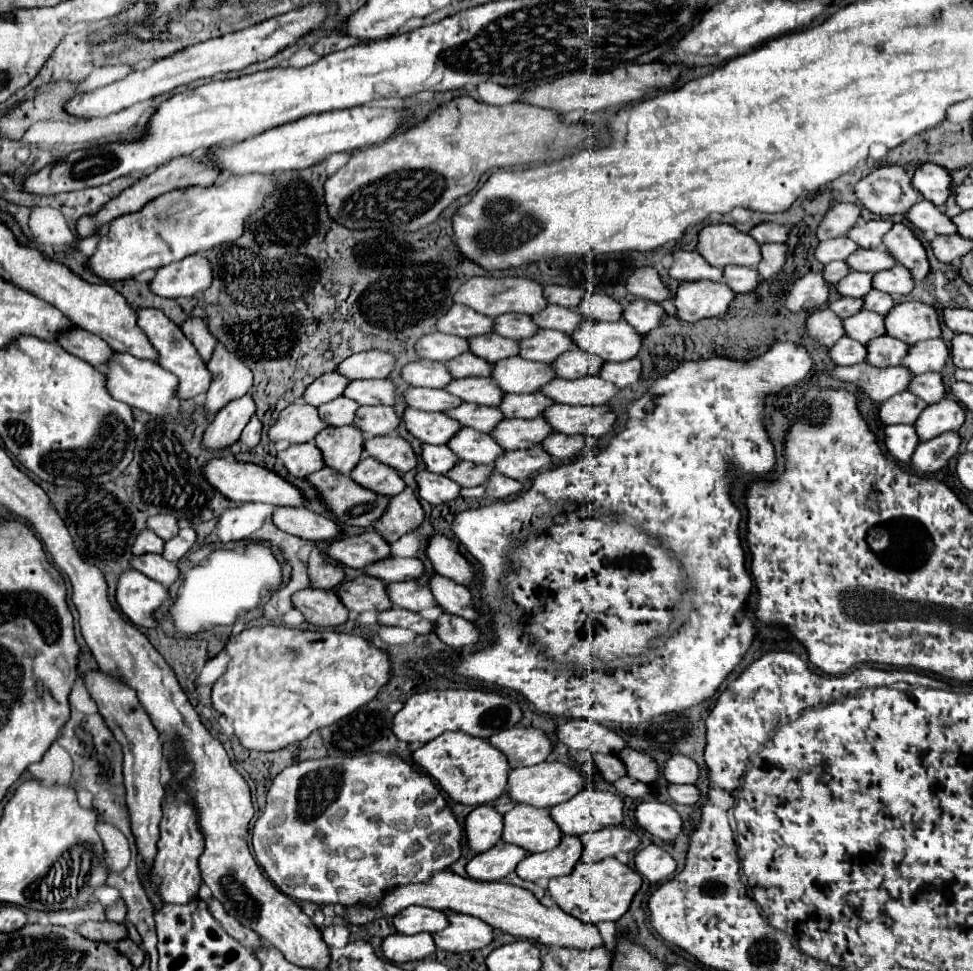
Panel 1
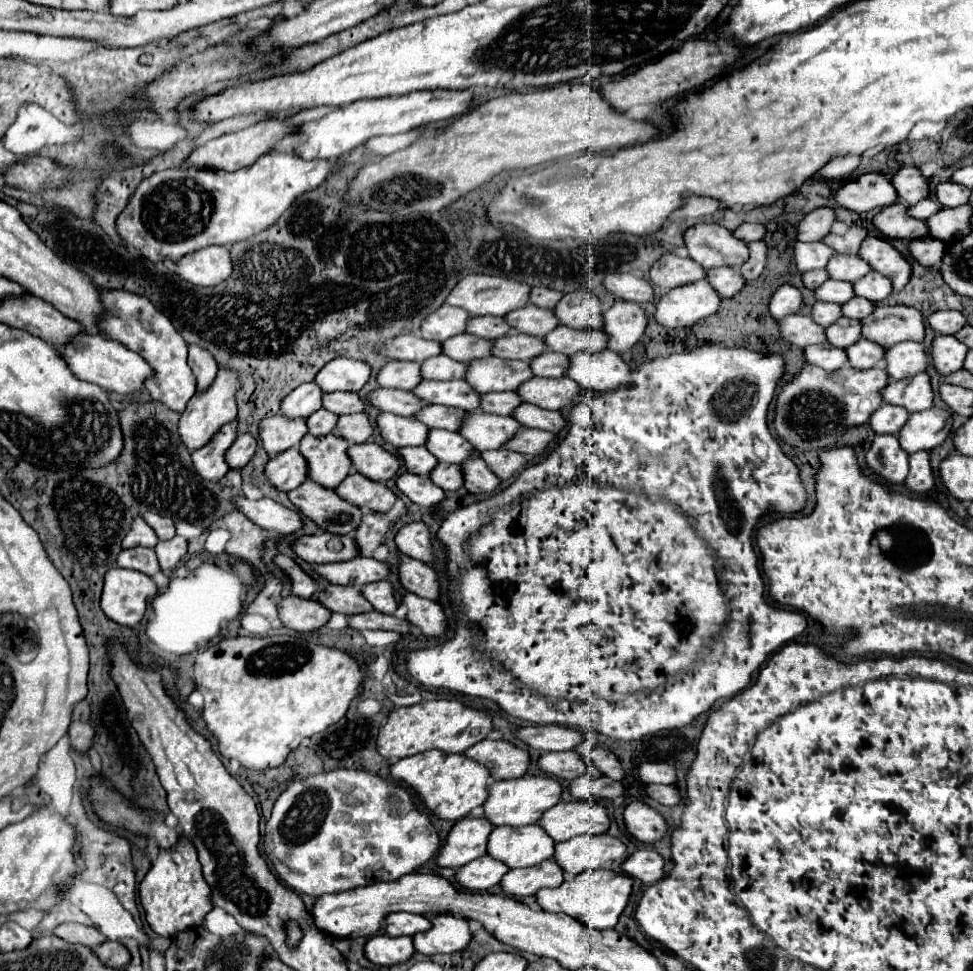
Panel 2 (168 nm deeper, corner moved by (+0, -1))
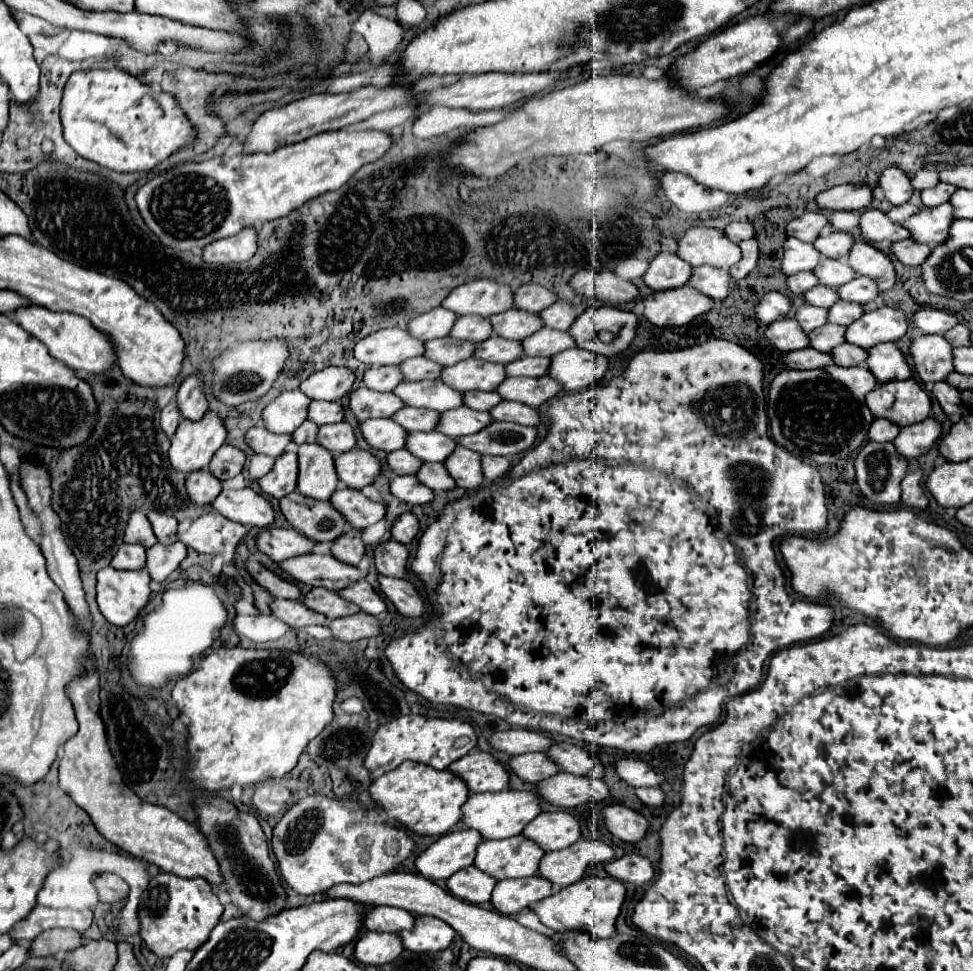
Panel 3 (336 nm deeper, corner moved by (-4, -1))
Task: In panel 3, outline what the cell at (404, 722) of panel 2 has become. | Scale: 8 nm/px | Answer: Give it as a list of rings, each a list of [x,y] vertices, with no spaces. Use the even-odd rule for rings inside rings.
[[[400,715],[390,723],[384,723],[376,731],[372,739],[372,747],[364,759],[364,765],[372,771],[376,769],[392,771],[400,763],[412,759],[412,761],[428,763],[434,769],[446,769],[450,763],[454,763],[456,759],[472,751],[476,747],[476,741],[478,741],[476,731],[466,721],[454,717],[442,719],[442,717],[428,717],[428,715]]]

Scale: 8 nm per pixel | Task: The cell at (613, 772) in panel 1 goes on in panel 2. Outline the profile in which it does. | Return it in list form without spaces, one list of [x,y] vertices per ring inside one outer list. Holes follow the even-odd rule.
[[[562,751],[562,753],[546,753],[540,755],[538,759],[538,769],[550,777],[556,779],[574,779],[576,775],[584,775],[584,773],[592,773],[596,777],[600,777],[598,771],[584,767],[584,763],[580,763],[580,755],[576,755],[576,751]]]

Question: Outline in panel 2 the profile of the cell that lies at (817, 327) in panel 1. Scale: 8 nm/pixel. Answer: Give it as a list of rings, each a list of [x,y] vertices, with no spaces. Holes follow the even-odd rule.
[[[788,315],[778,321],[782,339],[796,345],[796,347],[808,347],[814,343],[824,343],[824,327],[812,323],[808,315]]]

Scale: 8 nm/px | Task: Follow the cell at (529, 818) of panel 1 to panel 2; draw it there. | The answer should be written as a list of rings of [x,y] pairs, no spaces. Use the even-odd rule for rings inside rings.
[[[496,827],[488,837],[486,853],[508,865],[508,869],[524,869],[552,857],[554,843],[540,827]]]

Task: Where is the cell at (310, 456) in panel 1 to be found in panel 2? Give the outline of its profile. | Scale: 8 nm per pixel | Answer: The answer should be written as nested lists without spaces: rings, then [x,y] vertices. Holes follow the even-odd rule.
[[[288,449],[270,459],[264,473],[274,489],[288,493],[306,481],[306,461],[298,449]]]

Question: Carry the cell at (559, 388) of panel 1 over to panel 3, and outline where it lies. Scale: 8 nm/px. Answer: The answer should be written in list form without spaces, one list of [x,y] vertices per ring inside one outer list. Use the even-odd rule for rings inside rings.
[[[508,377],[496,391],[508,401],[520,401],[538,409],[542,403],[562,393],[564,387],[552,377]]]

